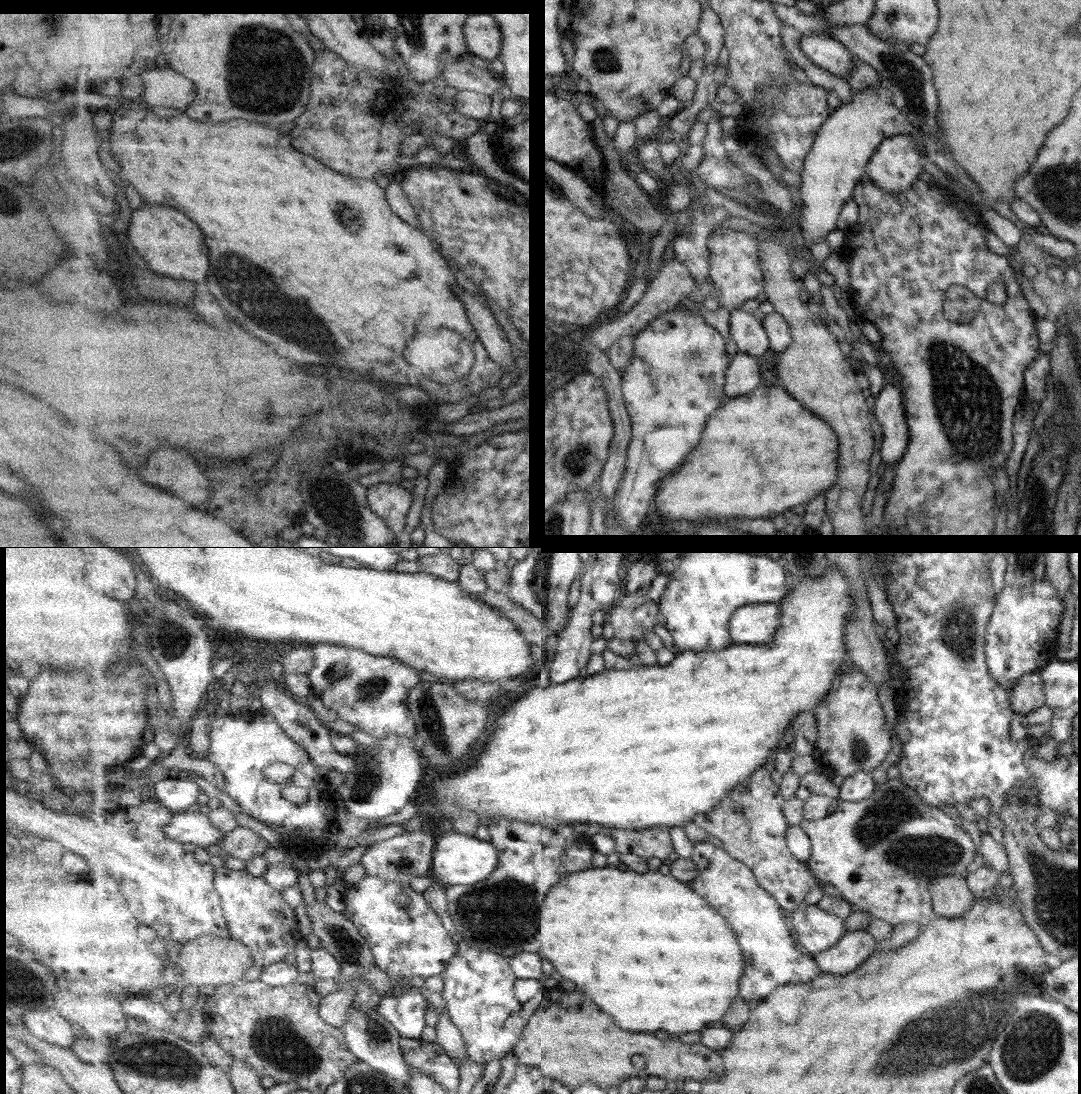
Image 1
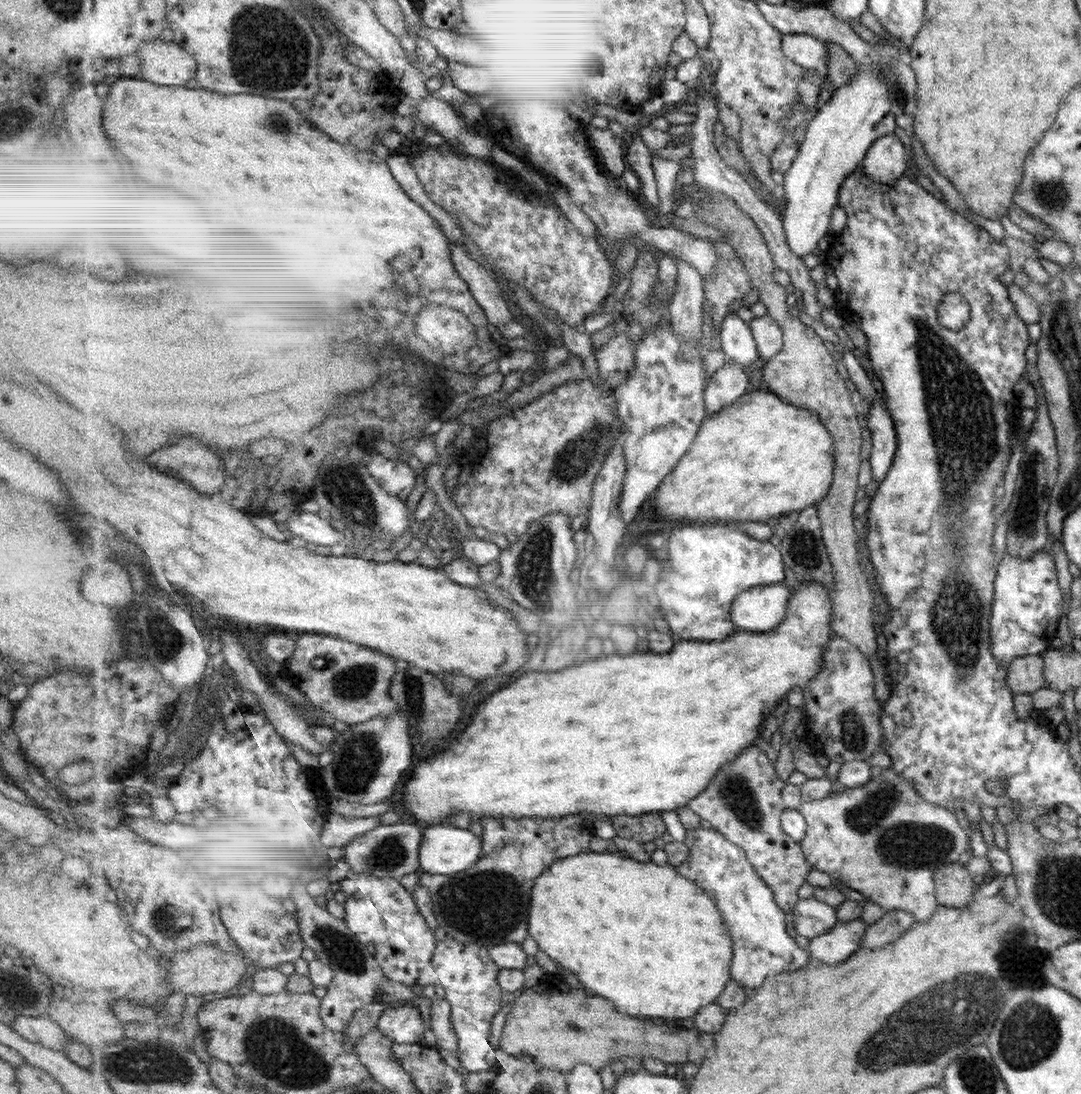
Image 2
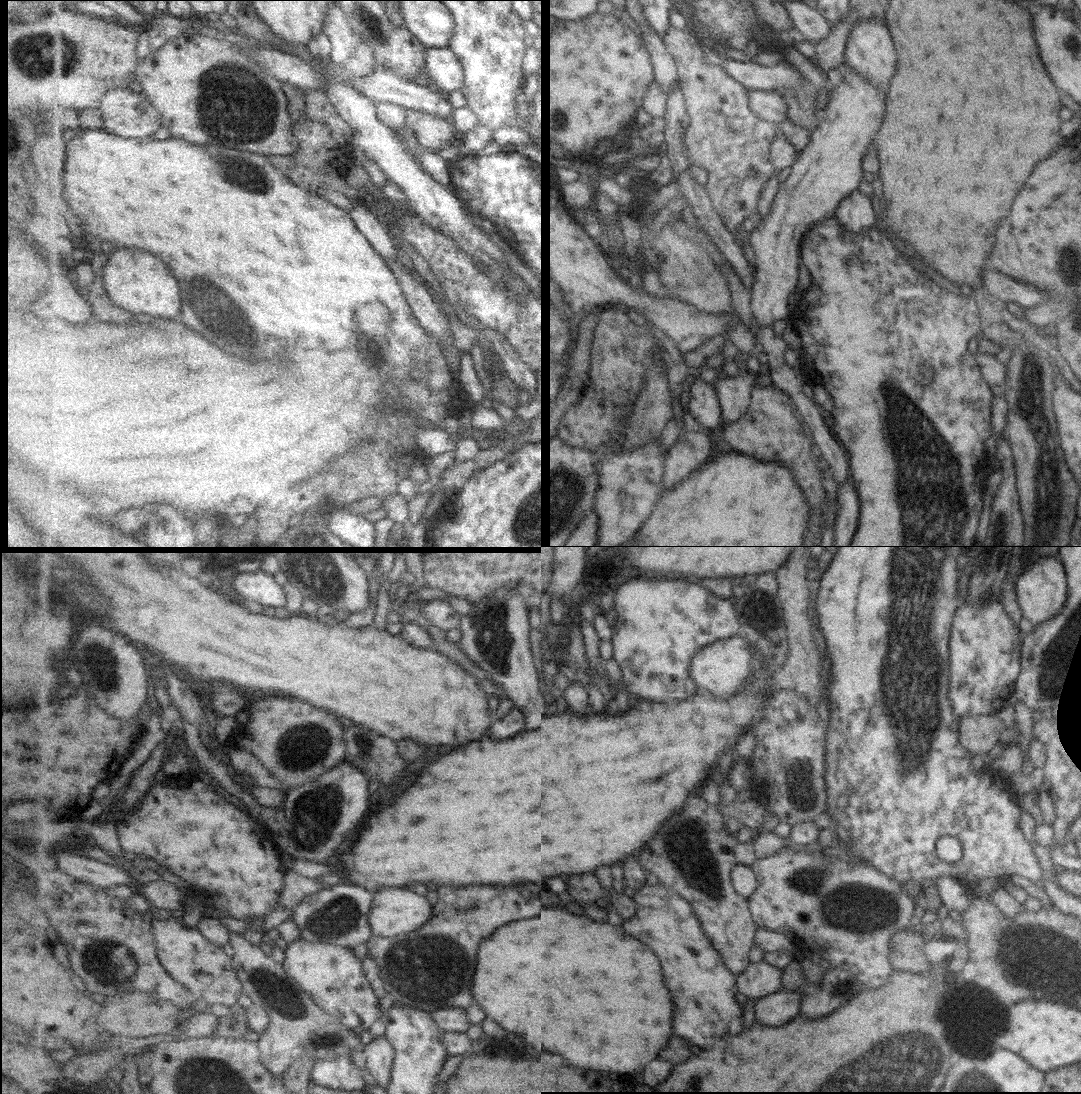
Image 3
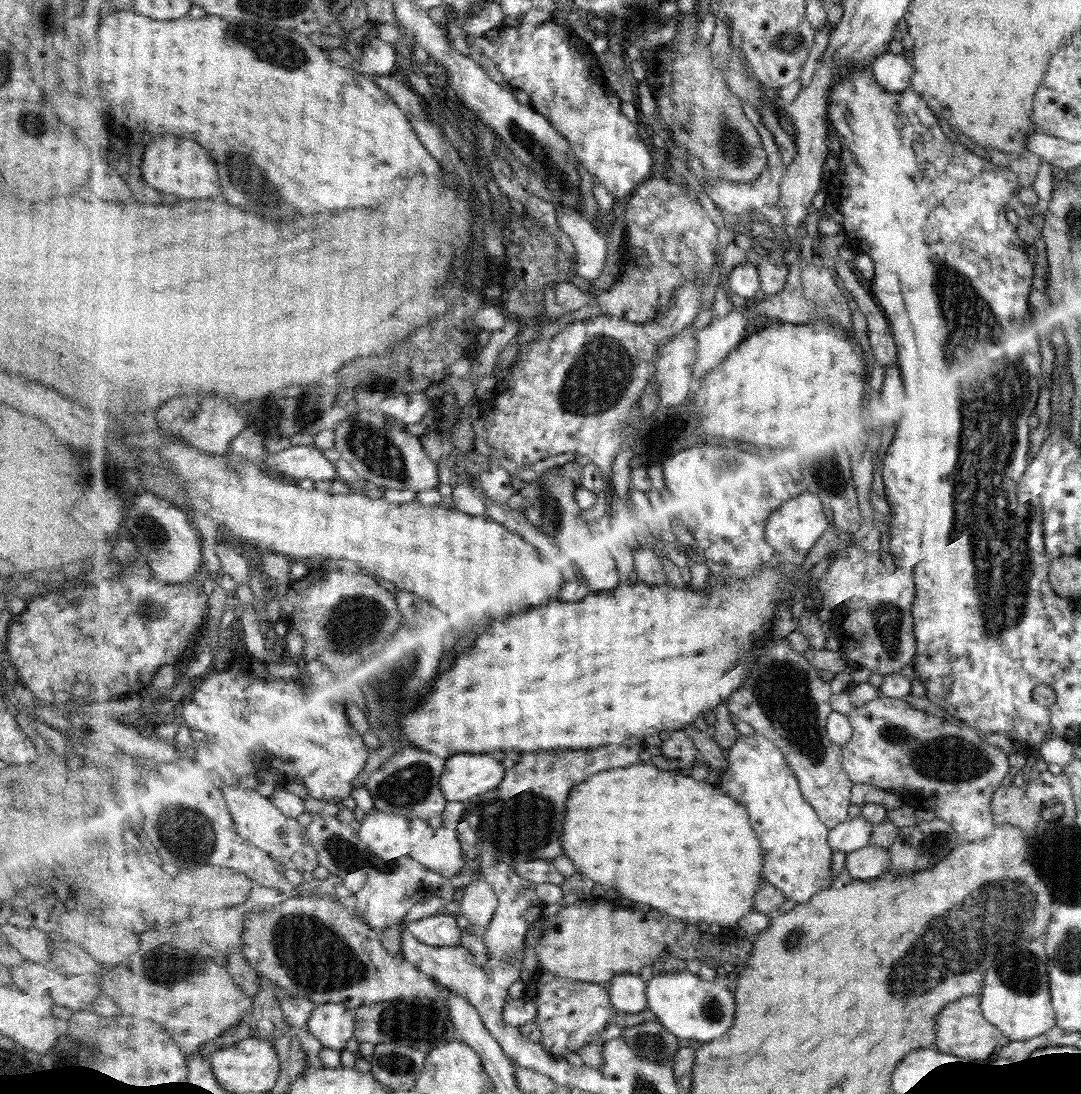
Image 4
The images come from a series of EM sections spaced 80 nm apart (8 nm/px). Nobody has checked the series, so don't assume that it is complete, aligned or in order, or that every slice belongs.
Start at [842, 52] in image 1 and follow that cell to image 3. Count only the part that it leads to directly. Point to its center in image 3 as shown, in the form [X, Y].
[770, 106]

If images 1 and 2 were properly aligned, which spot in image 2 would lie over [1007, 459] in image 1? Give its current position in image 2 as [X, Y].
[997, 463]

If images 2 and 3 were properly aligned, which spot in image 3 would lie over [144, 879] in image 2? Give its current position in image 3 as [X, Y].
[85, 920]

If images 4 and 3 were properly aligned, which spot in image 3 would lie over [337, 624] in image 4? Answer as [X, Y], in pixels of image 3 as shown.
[278, 751]

